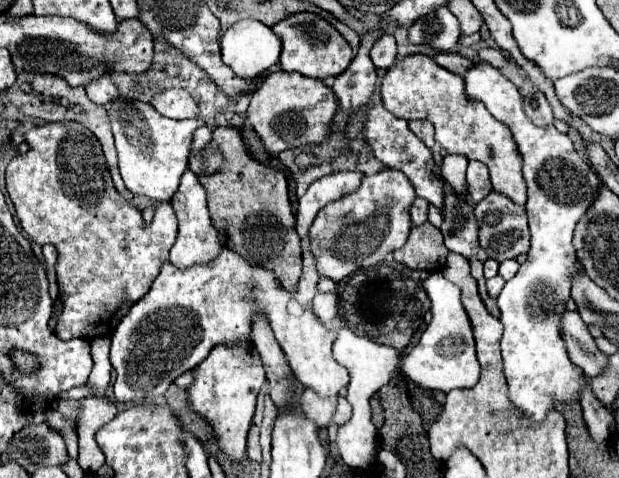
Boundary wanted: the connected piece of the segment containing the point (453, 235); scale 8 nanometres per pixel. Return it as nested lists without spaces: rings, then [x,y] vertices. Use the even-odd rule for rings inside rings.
[[[445,185],[445,203],[443,203],[443,225],[441,233],[445,237],[445,247],[453,253],[463,255],[471,263],[471,275],[475,279],[483,277],[483,263],[477,259],[479,247],[479,223],[473,215],[473,201],[469,195],[455,193]]]

